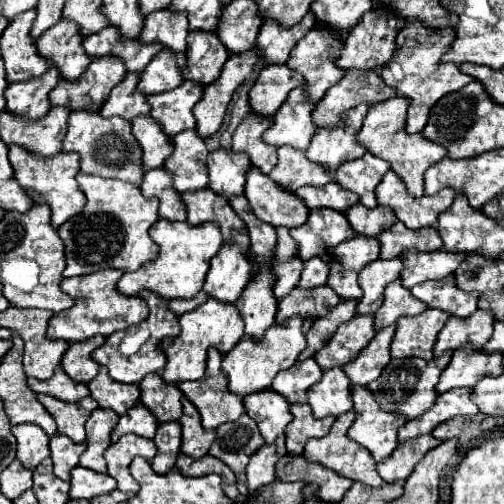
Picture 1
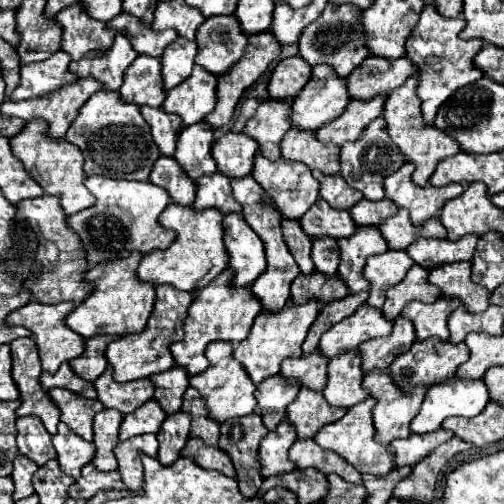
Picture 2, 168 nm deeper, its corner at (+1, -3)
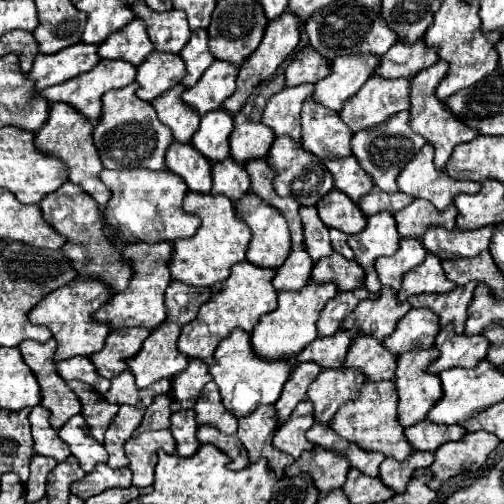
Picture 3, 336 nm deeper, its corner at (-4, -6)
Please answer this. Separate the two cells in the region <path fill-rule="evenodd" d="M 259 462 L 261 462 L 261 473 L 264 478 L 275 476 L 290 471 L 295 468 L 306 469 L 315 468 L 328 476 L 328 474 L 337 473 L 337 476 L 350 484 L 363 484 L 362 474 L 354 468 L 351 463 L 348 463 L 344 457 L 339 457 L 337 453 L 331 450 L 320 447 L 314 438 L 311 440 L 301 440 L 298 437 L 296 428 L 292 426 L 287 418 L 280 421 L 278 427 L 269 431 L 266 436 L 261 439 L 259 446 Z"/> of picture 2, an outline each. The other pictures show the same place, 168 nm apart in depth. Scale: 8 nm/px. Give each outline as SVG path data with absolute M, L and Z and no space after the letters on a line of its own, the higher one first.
M287 418L261 439L259 462L264 478L294 471L295 463L290 460L289 450L298 439L296 428Z
M314 438L311 440L298 439L289 450L290 460L295 463L295 468L315 468L328 476L337 473L337 476L350 484L363 484L362 474L348 463L344 457L337 453L320 447Z

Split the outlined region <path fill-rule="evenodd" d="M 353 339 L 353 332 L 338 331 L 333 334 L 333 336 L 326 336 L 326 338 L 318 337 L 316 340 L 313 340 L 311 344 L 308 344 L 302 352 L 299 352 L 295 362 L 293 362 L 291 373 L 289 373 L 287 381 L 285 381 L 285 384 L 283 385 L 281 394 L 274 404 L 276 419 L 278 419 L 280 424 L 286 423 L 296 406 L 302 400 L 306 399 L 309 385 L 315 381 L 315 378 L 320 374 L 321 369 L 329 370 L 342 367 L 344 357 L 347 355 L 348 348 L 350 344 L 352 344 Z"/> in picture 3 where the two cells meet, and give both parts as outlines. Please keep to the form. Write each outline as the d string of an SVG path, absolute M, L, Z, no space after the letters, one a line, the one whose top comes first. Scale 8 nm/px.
M338 331L333 336L326 336L326 338L318 337L302 352L299 352L295 362L312 362L323 370L341 368L353 339L354 334L350 331Z
M293 362L291 373L289 373L281 394L274 404L276 419L280 424L286 423L296 406L306 399L309 385L315 381L321 369L319 365L312 362Z

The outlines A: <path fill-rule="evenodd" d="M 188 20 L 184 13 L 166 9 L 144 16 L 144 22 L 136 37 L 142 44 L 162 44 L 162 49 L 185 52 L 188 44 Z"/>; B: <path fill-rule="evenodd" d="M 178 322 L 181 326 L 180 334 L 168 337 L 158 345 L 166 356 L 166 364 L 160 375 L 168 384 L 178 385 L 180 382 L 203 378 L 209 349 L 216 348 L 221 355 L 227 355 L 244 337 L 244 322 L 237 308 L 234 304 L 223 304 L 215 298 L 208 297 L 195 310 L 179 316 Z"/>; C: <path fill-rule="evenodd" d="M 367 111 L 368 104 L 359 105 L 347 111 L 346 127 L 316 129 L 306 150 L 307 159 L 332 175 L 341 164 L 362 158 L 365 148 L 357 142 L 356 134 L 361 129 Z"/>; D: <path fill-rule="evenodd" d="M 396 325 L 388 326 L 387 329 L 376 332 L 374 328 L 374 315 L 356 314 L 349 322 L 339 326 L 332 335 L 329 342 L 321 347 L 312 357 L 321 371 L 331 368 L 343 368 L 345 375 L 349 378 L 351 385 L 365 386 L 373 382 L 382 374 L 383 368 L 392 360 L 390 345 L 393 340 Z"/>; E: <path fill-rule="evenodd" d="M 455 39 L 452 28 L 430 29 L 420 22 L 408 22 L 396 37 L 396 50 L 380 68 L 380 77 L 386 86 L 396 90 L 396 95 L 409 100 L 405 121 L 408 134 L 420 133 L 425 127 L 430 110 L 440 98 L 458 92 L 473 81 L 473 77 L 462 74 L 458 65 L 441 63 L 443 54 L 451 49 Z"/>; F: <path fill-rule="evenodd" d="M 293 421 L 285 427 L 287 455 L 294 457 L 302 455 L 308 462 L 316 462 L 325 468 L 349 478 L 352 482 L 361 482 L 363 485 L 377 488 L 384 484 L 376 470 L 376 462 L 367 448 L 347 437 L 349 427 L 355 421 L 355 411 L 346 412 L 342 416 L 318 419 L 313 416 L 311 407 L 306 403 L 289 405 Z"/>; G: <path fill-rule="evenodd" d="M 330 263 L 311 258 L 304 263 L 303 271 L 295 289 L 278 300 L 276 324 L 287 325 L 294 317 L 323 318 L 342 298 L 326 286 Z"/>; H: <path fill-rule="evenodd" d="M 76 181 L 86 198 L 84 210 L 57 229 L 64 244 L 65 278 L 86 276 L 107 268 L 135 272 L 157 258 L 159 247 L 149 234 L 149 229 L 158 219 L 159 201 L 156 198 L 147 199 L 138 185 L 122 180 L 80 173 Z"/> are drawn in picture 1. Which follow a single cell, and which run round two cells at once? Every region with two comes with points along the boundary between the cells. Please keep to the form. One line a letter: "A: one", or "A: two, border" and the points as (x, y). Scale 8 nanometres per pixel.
A: one
B: one
C: one
D: two, border (376, 332), (366, 346), (342, 367)
E: one
F: two, border (335, 419), (327, 433), (312, 438), (303, 447), (302, 454)
G: two, border (325, 285), (319, 285), (309, 291), (301, 287), (296, 288)
H: one

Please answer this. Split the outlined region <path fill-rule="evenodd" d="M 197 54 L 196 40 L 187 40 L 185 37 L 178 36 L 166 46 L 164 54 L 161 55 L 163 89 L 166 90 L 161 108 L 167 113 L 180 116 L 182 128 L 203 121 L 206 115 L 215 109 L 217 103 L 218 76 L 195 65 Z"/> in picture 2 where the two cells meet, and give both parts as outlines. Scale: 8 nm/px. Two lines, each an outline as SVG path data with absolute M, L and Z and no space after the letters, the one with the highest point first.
M180 37L171 41L161 55L163 89L168 91L190 77L198 54L196 40Z
M194 64L193 71L188 79L166 91L166 97L161 108L167 113L180 116L182 118L182 128L195 125L195 123L203 121L206 115L215 109L217 103L217 86L217 75L213 75L210 71L206 71L206 69Z

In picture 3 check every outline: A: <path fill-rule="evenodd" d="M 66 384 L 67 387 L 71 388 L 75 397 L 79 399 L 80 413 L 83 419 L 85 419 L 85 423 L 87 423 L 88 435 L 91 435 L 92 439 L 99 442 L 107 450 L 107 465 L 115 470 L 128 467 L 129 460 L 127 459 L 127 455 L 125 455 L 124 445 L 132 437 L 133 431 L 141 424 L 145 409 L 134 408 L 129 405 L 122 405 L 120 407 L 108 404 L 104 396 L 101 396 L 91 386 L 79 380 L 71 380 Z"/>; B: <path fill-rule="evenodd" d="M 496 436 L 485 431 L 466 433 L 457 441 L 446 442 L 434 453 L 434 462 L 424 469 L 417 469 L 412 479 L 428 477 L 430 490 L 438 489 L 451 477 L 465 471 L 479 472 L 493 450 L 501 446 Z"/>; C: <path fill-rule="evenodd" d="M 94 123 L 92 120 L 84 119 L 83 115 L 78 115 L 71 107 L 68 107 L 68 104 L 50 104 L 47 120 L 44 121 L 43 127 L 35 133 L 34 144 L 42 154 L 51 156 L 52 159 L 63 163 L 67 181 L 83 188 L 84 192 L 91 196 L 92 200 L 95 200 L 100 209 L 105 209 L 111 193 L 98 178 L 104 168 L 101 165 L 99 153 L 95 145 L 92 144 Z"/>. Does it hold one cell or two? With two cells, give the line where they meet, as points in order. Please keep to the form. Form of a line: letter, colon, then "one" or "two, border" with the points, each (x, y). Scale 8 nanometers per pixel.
A: two, border (119, 406), (116, 414), (107, 425), (102, 444)
B: one
C: one

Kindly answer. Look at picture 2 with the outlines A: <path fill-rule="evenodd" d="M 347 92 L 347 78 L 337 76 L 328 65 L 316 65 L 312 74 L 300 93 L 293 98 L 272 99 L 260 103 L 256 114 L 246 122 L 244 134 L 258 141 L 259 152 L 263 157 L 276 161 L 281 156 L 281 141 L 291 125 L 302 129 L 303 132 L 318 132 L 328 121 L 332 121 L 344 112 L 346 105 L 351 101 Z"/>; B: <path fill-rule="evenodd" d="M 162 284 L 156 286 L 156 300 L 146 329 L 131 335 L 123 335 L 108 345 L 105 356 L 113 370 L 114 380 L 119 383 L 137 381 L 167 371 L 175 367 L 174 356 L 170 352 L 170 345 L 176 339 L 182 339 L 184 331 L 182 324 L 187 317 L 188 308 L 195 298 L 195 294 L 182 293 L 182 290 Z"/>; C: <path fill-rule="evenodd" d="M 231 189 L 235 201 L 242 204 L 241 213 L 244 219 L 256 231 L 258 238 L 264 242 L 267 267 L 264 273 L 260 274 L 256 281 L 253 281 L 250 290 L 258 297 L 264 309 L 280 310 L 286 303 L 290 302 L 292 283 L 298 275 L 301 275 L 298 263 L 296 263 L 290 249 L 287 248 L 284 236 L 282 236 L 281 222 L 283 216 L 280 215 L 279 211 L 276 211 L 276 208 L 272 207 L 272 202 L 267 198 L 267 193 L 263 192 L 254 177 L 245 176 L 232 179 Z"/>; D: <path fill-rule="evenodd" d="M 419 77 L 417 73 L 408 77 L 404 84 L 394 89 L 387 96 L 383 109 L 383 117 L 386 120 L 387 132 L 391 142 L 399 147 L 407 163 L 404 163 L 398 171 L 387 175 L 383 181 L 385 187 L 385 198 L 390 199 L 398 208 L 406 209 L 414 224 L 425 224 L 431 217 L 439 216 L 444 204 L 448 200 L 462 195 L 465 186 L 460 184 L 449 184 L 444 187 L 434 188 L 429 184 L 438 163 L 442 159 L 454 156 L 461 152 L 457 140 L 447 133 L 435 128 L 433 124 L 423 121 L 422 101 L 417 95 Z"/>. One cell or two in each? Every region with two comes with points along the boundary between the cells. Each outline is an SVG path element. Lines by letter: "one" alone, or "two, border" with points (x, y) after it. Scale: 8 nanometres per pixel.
A: two, border (293, 98), (290, 104), (290, 112), (287, 115), (292, 124)
B: one
C: one
D: two, border (407, 162), (411, 162), (414, 166), (411, 172), (411, 179), (419, 186), (429, 184)

